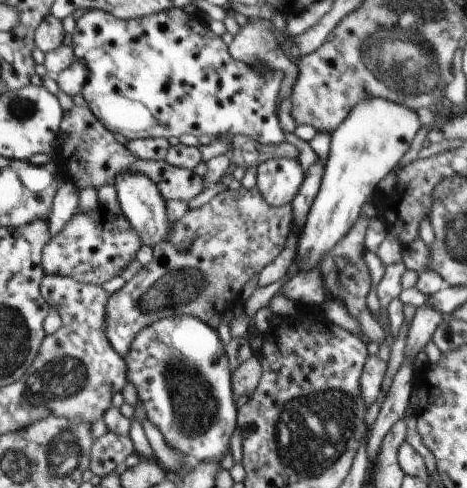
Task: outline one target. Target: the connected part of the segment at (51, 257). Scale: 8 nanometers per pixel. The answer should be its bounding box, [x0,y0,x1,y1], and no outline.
[42,202,142,286]

